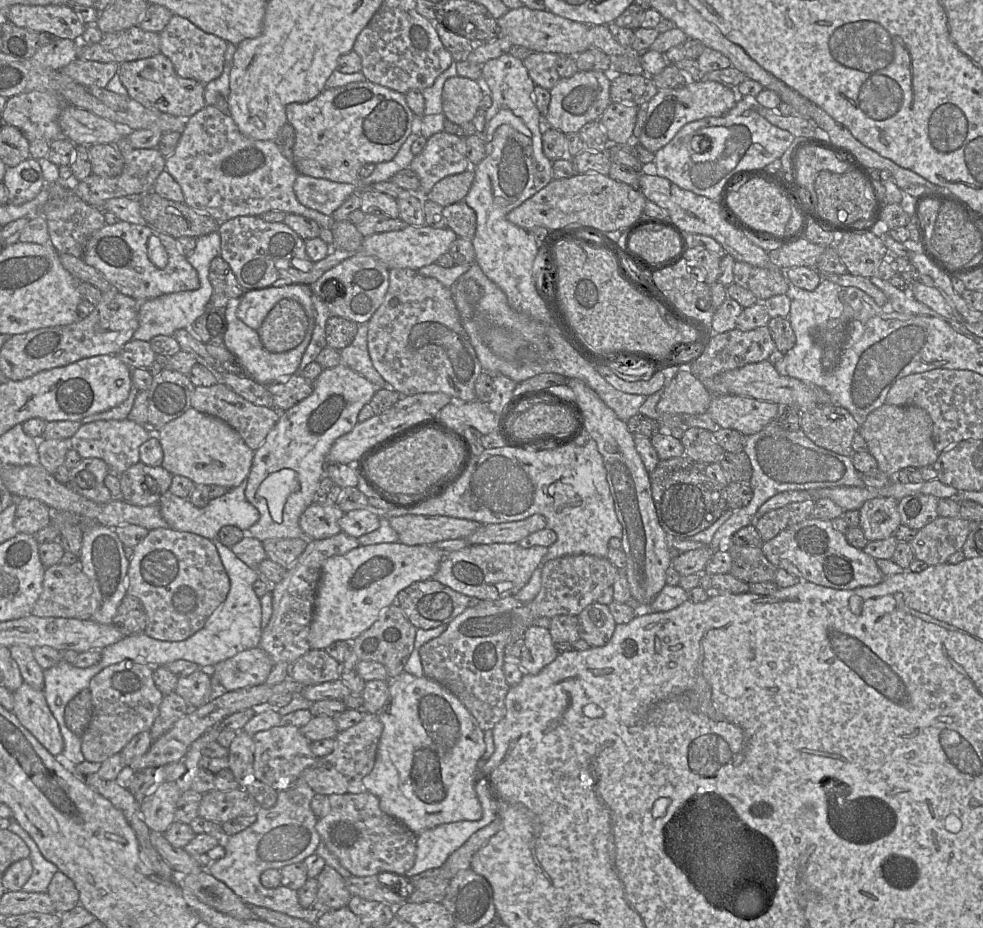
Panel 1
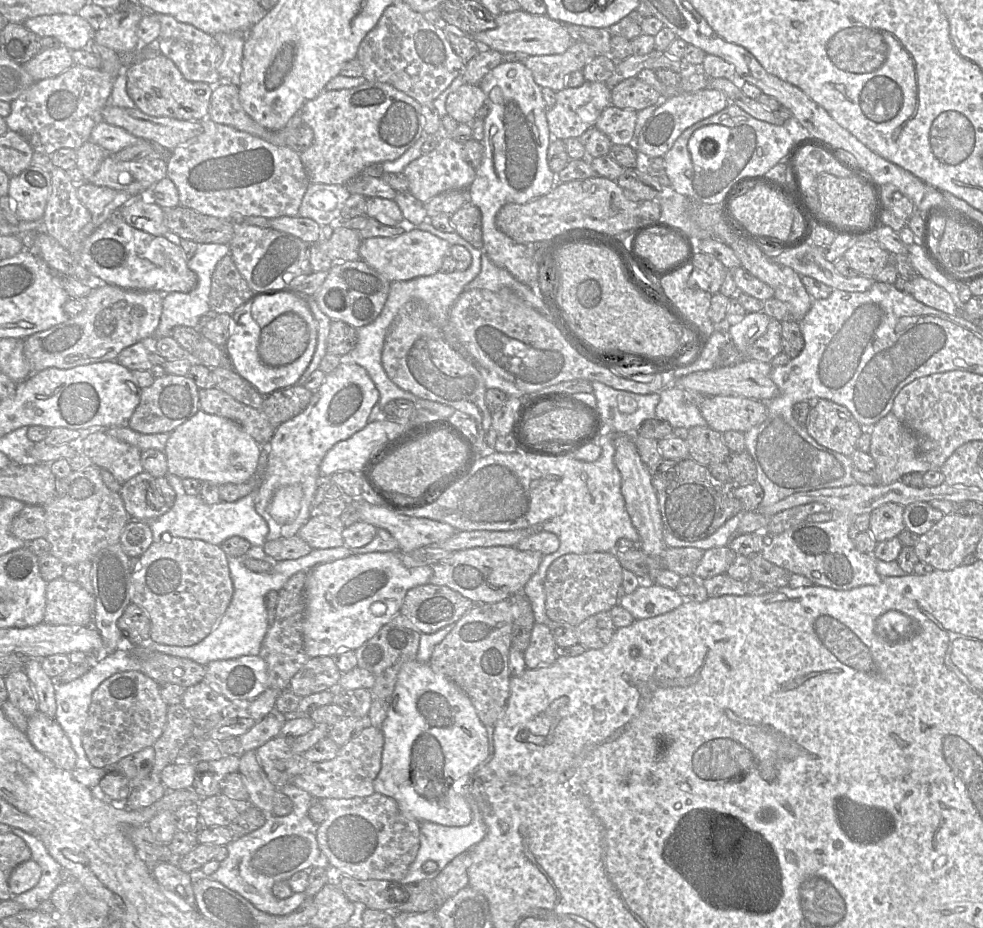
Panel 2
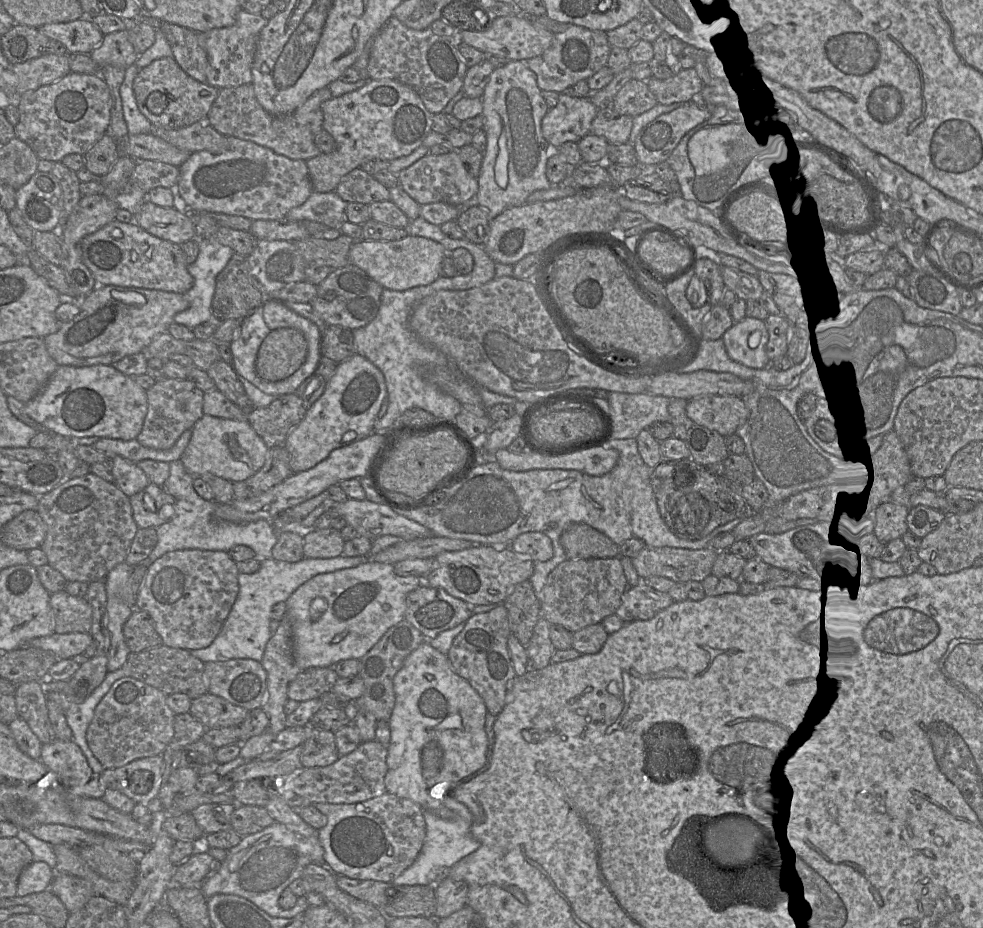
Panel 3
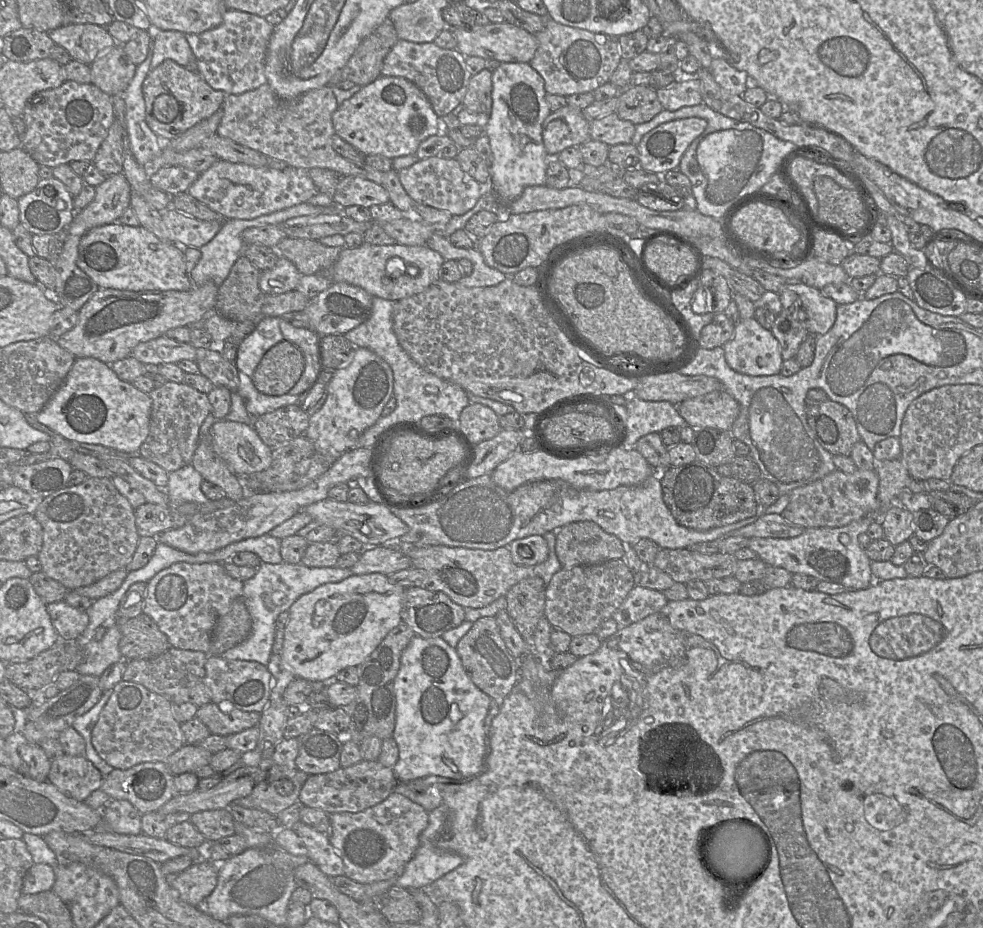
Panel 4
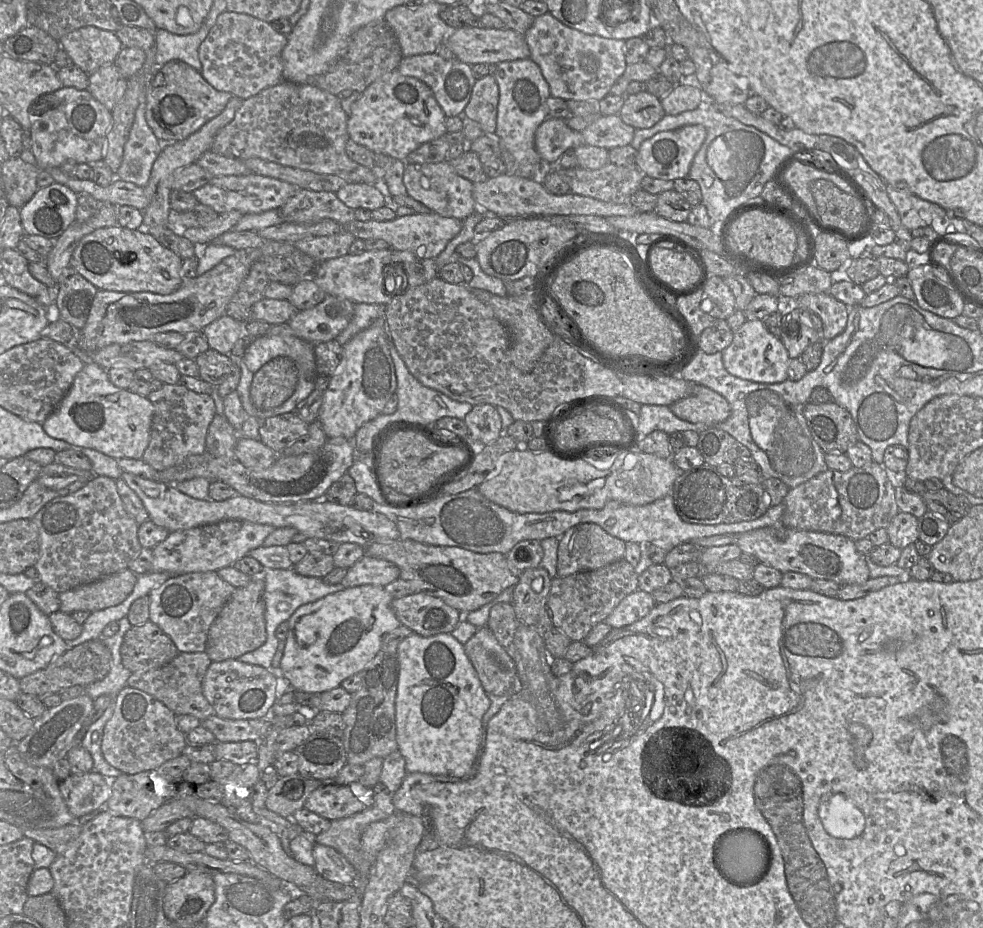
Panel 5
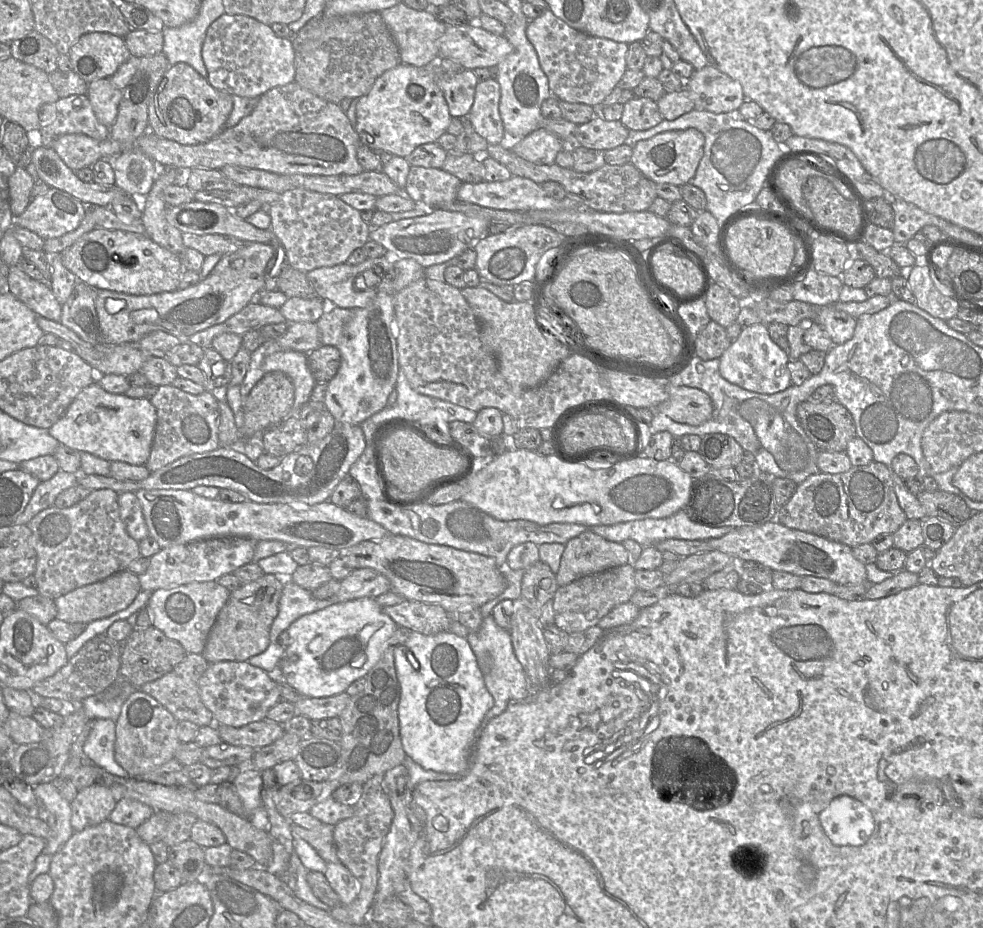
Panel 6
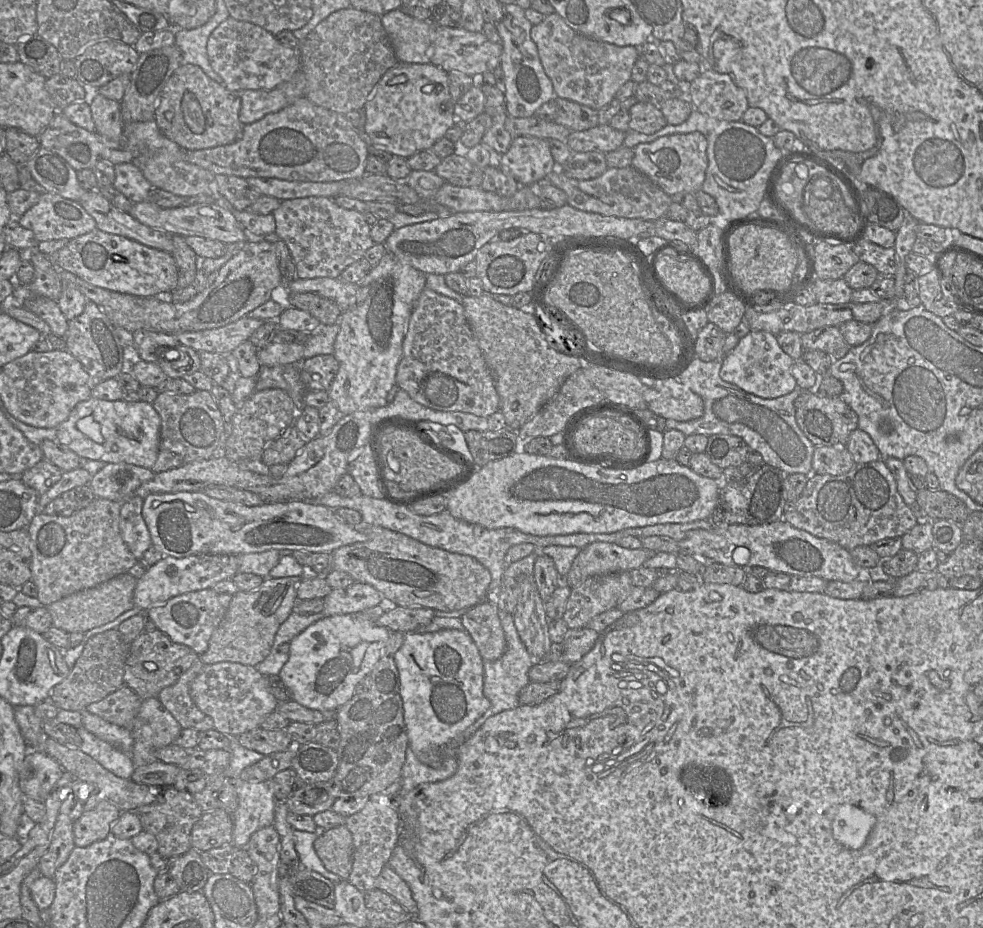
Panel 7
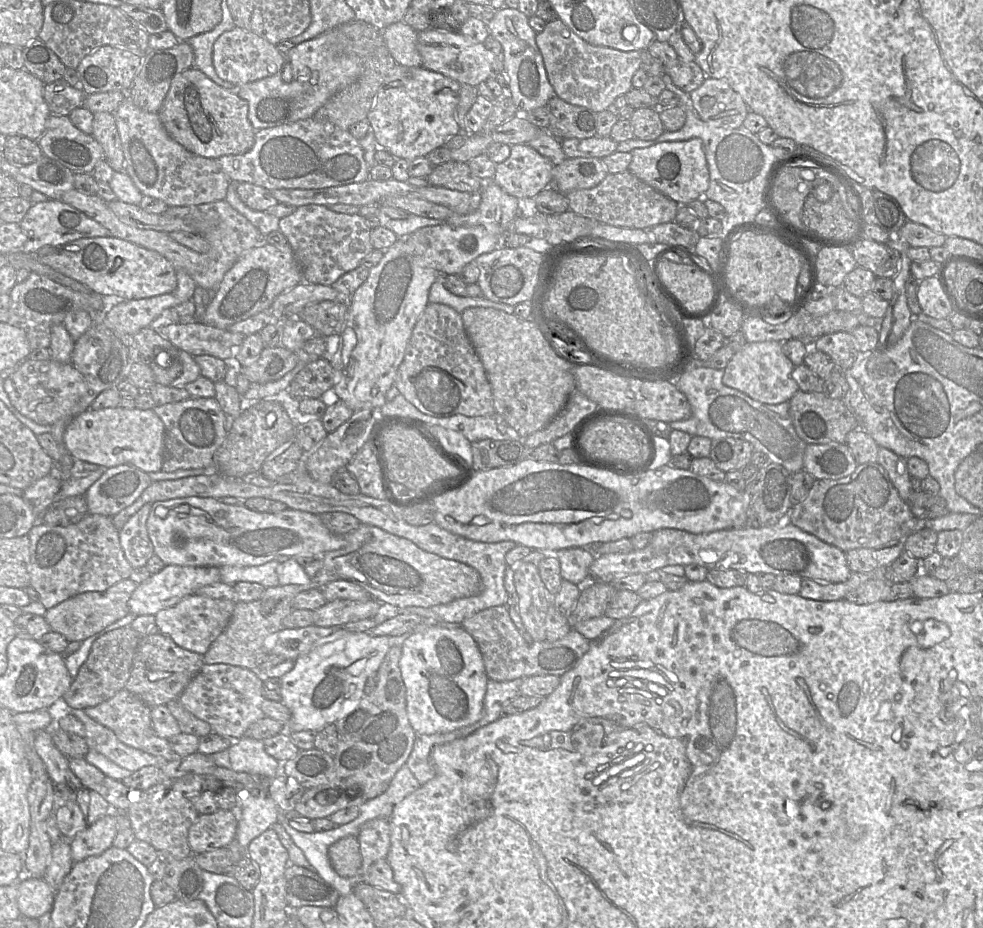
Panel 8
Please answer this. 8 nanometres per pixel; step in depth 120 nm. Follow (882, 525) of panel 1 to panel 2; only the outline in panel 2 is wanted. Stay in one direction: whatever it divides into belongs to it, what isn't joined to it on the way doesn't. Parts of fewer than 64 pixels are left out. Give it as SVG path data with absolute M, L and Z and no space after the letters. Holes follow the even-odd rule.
M886 503L870 513L869 531L877 543L890 540L906 528L903 520L904 507Z

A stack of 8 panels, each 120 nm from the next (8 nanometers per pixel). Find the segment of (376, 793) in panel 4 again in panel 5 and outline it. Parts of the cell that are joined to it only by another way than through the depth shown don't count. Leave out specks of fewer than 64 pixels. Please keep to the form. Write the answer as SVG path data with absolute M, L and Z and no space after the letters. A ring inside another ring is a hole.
M334 779L323 780L307 798L304 807L334 821L363 812L375 802L377 785L365 787L360 782L339 785Z

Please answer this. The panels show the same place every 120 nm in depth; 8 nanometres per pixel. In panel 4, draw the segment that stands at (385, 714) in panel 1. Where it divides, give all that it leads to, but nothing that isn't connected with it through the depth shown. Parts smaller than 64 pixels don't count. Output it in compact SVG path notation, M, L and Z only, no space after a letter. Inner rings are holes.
M413 637L401 654L400 668L394 680L394 692L396 721L393 739L398 746L399 757L392 769L398 782L427 776L467 781L485 769L490 752L490 738L485 734L484 720L491 698L473 683L455 648L442 637Z

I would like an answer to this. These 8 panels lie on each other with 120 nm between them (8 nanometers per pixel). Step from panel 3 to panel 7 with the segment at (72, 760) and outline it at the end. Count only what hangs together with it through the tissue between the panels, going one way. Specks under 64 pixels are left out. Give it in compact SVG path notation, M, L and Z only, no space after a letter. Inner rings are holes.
M101 800L92 810L84 811L73 821L75 846L86 847L105 839L120 813L117 807L107 800Z

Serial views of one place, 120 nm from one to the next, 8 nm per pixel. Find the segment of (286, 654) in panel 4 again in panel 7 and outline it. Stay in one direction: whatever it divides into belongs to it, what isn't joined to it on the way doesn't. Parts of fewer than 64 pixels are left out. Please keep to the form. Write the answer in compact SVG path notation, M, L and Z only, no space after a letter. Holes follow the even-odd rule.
M361 612L325 616L292 638L289 642L288 660L279 676L290 691L292 700L312 710L336 712L355 695L356 685L370 675L390 635L391 631L387 627L364 619Z

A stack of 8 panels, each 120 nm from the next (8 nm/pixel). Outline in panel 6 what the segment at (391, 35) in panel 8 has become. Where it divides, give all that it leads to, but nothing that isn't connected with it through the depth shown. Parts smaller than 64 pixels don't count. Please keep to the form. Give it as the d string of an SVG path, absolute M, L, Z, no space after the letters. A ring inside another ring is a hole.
M401 2L381 11L380 14L396 41L403 64L423 67L437 61L439 41L447 26L437 19L433 9L417 11Z

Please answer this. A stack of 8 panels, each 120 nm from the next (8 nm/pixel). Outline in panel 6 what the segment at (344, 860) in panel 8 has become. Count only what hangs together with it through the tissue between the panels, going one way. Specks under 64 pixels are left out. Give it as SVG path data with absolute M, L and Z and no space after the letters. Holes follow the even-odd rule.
M292 824L291 831L293 837L300 837L308 842L326 863L340 862L333 839L333 825L321 824L313 829L305 829Z

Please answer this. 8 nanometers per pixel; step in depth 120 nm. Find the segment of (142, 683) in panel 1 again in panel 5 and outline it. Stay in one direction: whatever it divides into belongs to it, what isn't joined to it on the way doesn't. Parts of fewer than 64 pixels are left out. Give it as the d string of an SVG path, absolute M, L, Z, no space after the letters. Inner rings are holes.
M124 687L114 696L114 712L104 726L101 751L104 759L125 774L156 770L163 763L182 754L188 744L176 724L176 715L152 695Z

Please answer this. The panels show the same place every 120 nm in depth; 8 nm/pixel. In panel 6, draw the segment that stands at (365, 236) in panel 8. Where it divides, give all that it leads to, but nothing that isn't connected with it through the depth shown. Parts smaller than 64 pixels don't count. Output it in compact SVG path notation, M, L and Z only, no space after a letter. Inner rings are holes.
M293 188L264 208L271 217L270 230L285 248L290 266L305 273L345 263L354 250L370 240L370 227L360 216L361 212L337 195Z

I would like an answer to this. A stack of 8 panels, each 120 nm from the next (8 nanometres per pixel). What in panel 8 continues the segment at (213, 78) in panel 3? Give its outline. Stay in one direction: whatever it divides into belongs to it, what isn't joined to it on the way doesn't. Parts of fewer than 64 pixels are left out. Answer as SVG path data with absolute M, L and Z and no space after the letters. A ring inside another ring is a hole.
M236 26L221 34L213 45L213 66L216 74L235 87L272 76L283 67L284 63L284 55L278 51L276 45Z

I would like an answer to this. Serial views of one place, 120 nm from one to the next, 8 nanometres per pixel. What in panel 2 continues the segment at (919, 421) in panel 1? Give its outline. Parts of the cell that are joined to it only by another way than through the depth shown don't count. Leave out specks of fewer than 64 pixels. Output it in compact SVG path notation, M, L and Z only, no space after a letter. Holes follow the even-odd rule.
M889 412L870 428L871 443L869 454L875 461L874 485L889 485L899 481L904 474L911 472L925 472L931 470L928 462L918 453L918 442L915 435L904 426L897 417Z

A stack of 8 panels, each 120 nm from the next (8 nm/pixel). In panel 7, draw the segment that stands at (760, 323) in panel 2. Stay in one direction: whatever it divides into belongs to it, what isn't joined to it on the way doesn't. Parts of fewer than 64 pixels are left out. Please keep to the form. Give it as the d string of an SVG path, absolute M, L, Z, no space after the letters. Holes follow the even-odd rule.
M750 331L739 340L736 347L728 355L723 357L720 378L747 393L763 399L774 399L796 389L796 379L792 375L794 362L781 349L776 335L767 331Z

